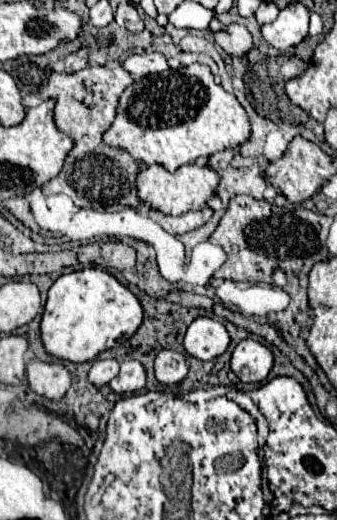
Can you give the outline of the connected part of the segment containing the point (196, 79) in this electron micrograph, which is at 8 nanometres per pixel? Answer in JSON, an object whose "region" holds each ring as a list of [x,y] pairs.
{"region":[[[191,64],[181,70],[149,74],[127,86],[103,142],[129,152],[141,164],[159,164],[175,172],[197,158],[209,158],[219,150],[243,144],[249,132],[249,118],[237,98],[213,82],[209,66]]]}

